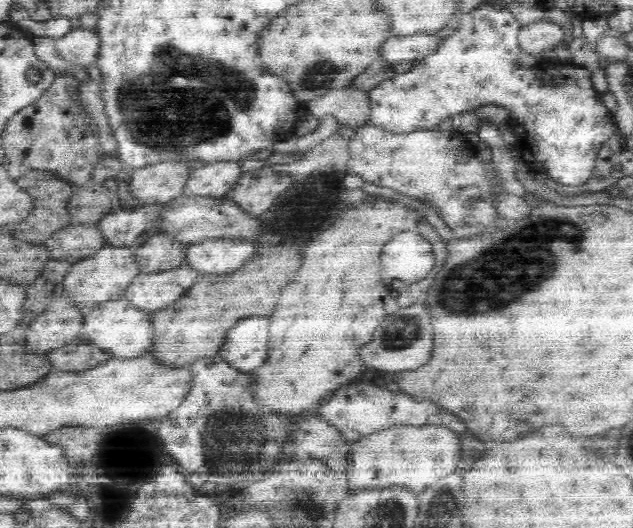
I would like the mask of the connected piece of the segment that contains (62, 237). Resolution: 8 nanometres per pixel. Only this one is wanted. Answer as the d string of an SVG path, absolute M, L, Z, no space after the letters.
M75 221L60 232L53 233L44 244L50 247L52 258L75 263L96 254L107 245L107 240L98 224Z

